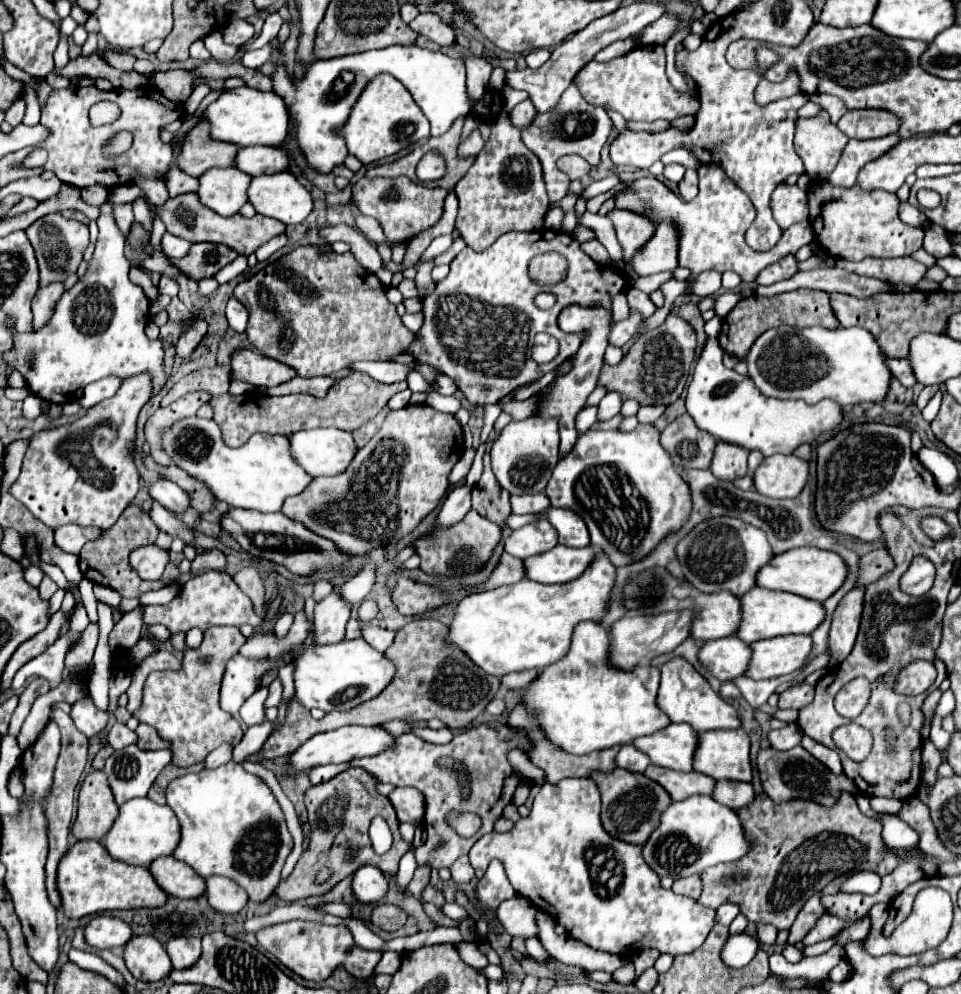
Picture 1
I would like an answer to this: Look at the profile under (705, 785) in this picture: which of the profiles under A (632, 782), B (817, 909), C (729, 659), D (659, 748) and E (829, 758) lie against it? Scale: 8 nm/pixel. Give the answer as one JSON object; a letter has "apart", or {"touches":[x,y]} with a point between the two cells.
{"A":{"touches":[660,784]},"B":"apart","C":"apart","D":{"touches":[670,768]},"E":"apart"}

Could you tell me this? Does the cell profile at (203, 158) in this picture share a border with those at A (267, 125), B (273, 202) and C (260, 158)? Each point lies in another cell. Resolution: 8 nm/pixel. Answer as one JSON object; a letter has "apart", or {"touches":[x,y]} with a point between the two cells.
{"A":{"touches":[220,139]},"B":"apart","C":{"touches":[236,155]}}

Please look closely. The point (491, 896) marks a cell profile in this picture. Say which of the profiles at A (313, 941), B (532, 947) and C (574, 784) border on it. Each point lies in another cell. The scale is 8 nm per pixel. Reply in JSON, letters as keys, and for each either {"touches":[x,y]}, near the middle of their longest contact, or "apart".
{"A":"apart","B":"apart","C":{"touches":[504,870]}}

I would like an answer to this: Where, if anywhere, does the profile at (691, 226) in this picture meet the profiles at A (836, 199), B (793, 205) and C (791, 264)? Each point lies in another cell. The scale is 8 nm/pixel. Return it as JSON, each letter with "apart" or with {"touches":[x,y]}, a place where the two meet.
{"A":{"touches":[812,230]},"B":{"touches":[796,223]},"C":{"touches":[773,263]}}

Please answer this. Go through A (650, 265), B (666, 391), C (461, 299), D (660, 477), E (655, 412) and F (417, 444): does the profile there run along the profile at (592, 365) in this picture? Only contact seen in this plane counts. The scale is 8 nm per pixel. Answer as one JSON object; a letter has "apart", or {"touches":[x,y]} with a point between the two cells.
{"A":"apart","B":{"touches":[599,373]},"C":{"touches":[578,306]},"D":{"touches":[572,447]},"E":"apart","F":"apart"}

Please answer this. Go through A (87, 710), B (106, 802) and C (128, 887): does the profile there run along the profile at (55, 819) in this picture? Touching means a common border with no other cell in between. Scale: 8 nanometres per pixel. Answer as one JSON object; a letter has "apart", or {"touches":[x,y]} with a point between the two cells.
{"A":{"touches":[77,726]},"B":{"touches":[69,830]},"C":{"touches":[57,877]}}

